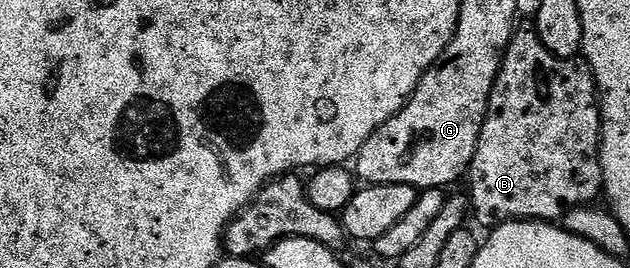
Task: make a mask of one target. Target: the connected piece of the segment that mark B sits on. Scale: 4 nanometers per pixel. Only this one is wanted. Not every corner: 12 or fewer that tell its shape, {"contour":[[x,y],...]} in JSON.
{"contour":[[516,30],[469,168],[486,229],[604,194],[595,74]]}

